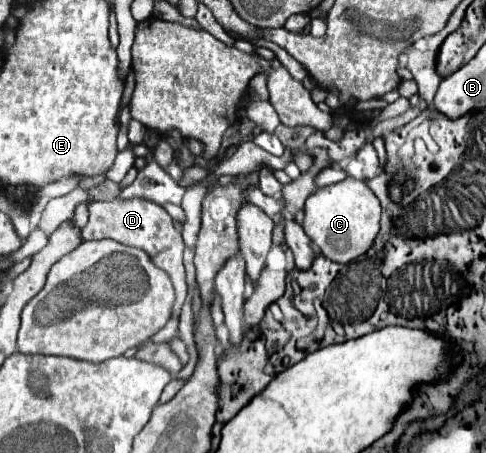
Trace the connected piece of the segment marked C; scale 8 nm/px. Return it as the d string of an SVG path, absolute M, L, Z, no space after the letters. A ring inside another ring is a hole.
M347 176L337 184L319 188L315 194L307 198L303 230L309 234L309 238L315 242L323 256L327 256L333 262L347 264L371 248L379 232L379 218L379 198L369 190L369 186L363 180Z

